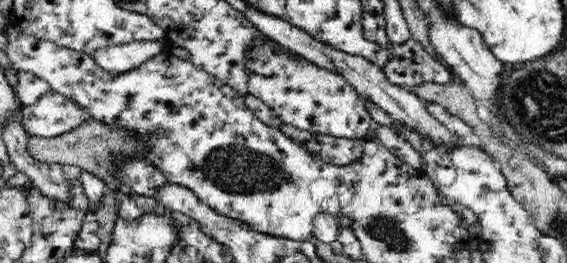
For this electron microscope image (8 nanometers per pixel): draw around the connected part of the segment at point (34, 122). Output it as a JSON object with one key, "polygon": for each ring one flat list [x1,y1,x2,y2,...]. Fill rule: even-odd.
{"polygon":[[48,92,28,107,22,106,19,111,21,125,31,137,53,137,70,132,90,120,87,110,70,102,58,92]]}

